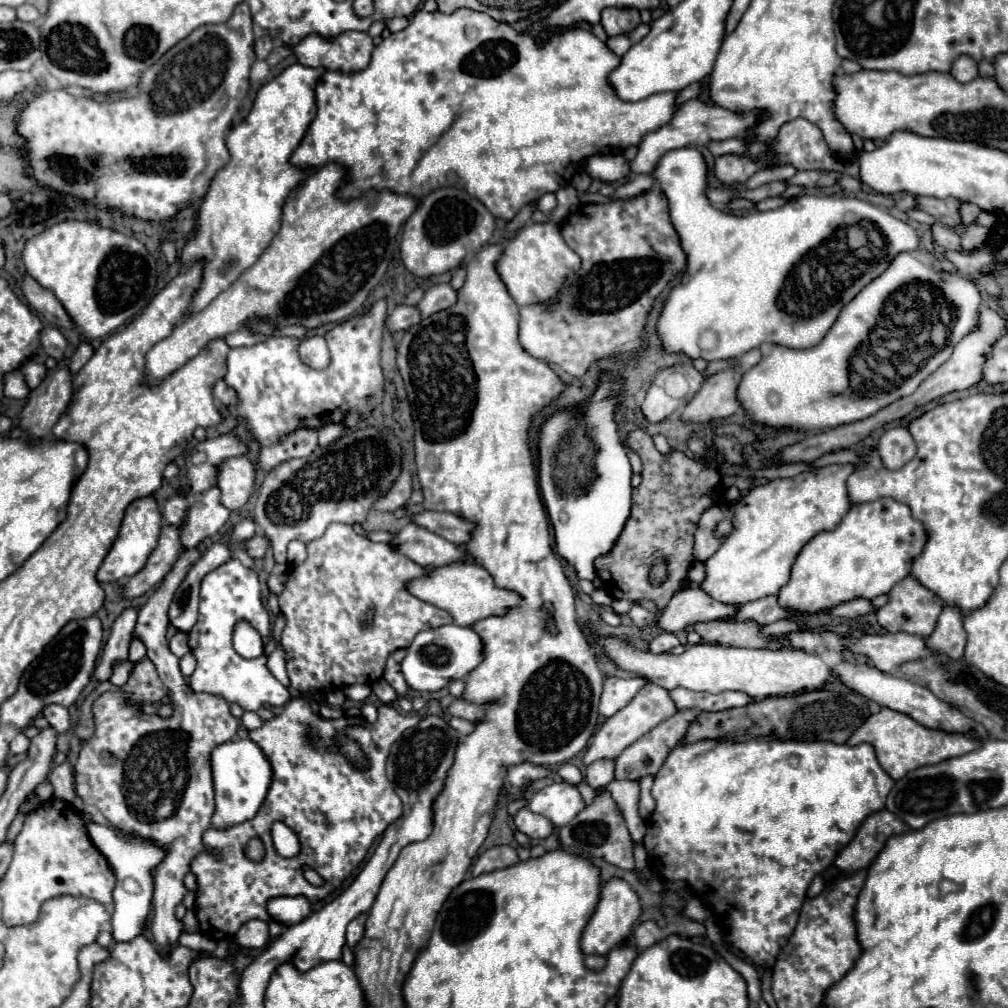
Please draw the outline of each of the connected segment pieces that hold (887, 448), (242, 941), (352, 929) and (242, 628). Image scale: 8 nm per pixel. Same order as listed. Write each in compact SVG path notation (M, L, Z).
M895 426L895 428L889 428L881 436L877 450L881 454L885 468L899 470L901 466L905 466L915 456L917 446L915 446L915 440L909 436L907 428Z
M251 920L251 922L243 924L241 930L237 932L237 936L235 936L233 940L235 940L239 946L247 948L247 950L267 946L269 940L271 940L267 922L263 922L263 920Z
M361 914L361 916L357 916L357 918L349 924L349 928L347 928L347 946L349 946L351 950L355 950L355 946L359 944L359 940L361 940L363 934L365 934L365 920L367 920L367 914Z
M245 622L237 624L233 644L237 654L243 658L259 658L263 654L263 640L259 632L251 628L251 624L245 624Z

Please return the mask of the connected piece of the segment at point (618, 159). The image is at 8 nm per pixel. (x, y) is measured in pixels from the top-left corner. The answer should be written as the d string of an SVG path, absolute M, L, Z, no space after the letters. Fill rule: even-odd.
M597 154L585 162L585 172L601 182L617 182L625 178L631 168L621 154Z

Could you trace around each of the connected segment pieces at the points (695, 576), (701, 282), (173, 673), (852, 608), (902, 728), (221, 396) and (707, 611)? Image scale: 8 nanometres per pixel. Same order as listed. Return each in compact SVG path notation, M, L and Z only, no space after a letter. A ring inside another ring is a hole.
M695 562L693 568L689 570L689 578L691 578L693 586L699 586L705 580L705 564L703 562Z
M697 148L669 150L659 160L651 176L657 180L659 188L669 200L671 222L681 236L683 250L687 252L687 272L681 278L681 284L671 290L659 316L657 332L669 352L683 352L691 360L705 358L711 362L739 358L763 342L773 342L787 348L811 348L823 340L825 332L837 320L841 308L849 304L861 288L865 288L873 278L881 276L897 254L913 252L919 246L919 236L909 224L857 198L805 194L791 198L777 210L753 212L745 216L725 214L707 200L707 164ZM853 226L875 228L875 234L865 232L869 244L859 250L849 246L849 228ZM705 326L719 336L719 346L711 352L699 348L699 336Z
M191 548L191 550L187 550L187 552L175 562L175 566L171 568L171 572L163 578L163 584L149 596L147 604L139 610L137 624L135 624L135 630L133 630L133 638L141 640L141 642L145 644L145 648L147 648L147 658L155 664L155 668L157 668L157 672L159 672L159 678L161 678L163 684L169 688L169 692L171 692L171 702L173 702L175 706L179 706L179 704L183 704L183 700L187 700L187 696L191 694L191 688L189 688L189 684L185 682L185 676L183 676L181 670L179 670L179 658L173 656L171 650L169 650L169 646L167 646L167 636L165 636L165 634L167 634L167 628L169 628L167 610L169 610L169 604L171 604L171 600L173 600L175 590L179 588L181 580L185 578L185 574L189 572L191 564L193 564L197 558L199 558L199 552L197 552L195 548Z
M855 598L855 600L843 602L843 604L837 604L837 606L829 608L829 610L825 610L825 614L829 614L829 616L839 616L839 618L847 618L847 620L865 616L869 612L873 612L873 606L865 598Z
M883 708L881 712L873 714L849 738L849 744L851 746L861 744L861 742L867 742L867 744L873 744L875 746L875 754L877 754L879 764L883 766L883 770L893 780L901 780L905 774L921 768L921 766L939 764L941 760L947 760L947 758L953 758L953 756L963 756L965 752L971 752L971 750L975 750L975 748L979 748L983 744L983 740L965 736L965 734L925 728L919 722L915 722L911 716L901 714L901 712L895 712L891 708Z
M219 380L219 382L215 384L213 394L215 394L215 398L217 398L223 406L235 406L235 404L239 404L237 392L235 392L231 386L227 386L223 380Z
M683 588L671 598L665 612L661 612L657 626L663 630L679 632L695 622L733 618L739 608L739 604L723 604L713 600L701 588Z

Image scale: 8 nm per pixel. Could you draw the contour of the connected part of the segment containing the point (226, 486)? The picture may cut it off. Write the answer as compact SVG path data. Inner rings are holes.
M237 456L225 460L217 476L217 486L221 488L223 504L231 510L243 508L255 492L255 476L257 466L249 458Z

